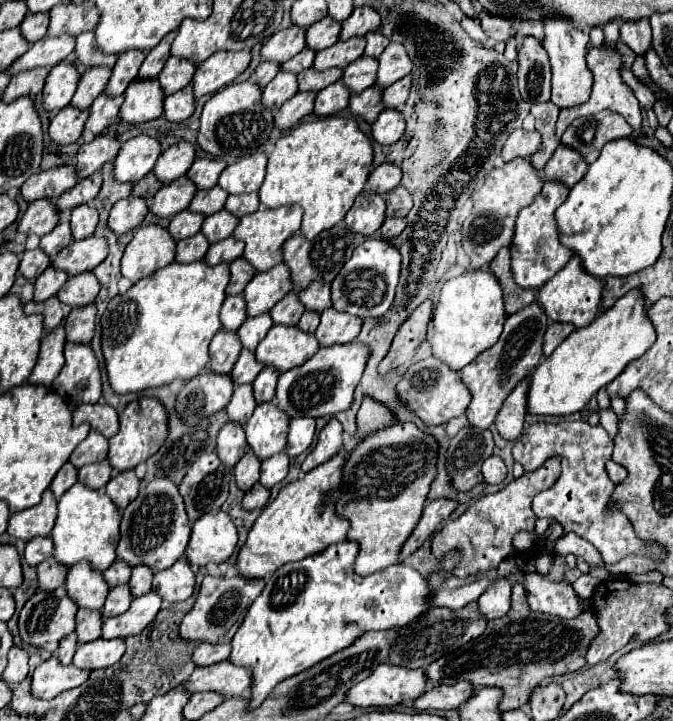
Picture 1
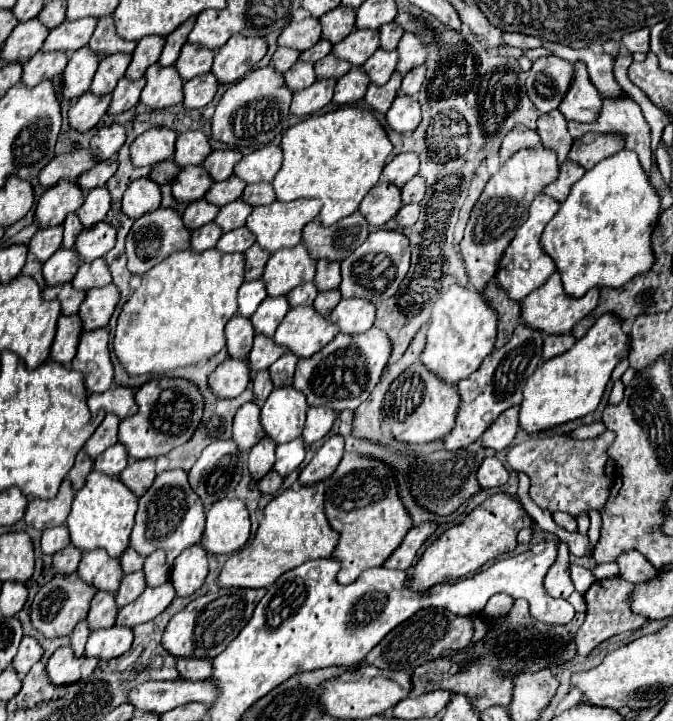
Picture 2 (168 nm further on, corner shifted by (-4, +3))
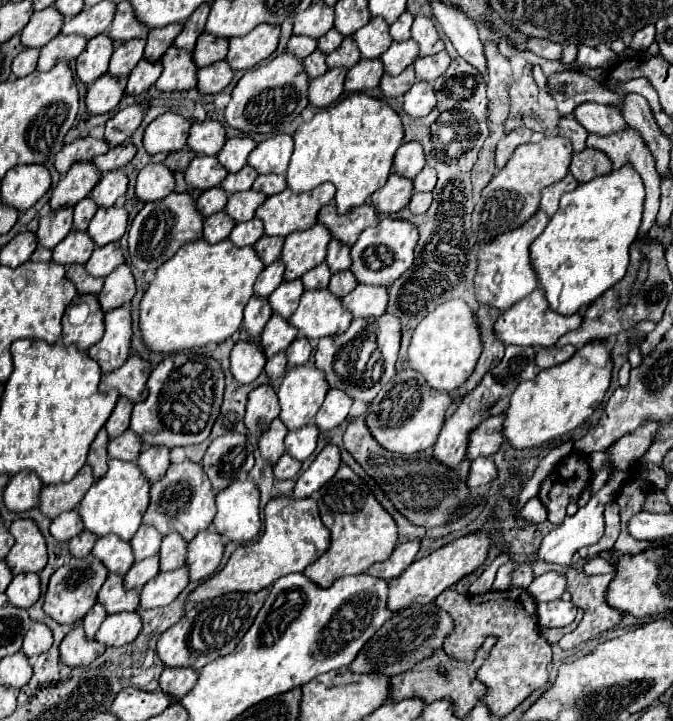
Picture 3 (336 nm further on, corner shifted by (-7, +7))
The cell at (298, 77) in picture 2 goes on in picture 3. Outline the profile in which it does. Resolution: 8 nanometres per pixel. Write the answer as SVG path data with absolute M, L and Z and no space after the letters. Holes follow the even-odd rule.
M315 50L313 54L309 54L309 56L303 60L303 68L305 68L305 74L307 74L309 78L321 76L321 74L327 70L327 66L325 66L325 54L321 54L319 50Z

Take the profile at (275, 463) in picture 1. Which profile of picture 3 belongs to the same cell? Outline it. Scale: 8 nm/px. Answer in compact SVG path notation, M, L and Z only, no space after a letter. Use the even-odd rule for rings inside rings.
M307 424L295 432L289 432L285 436L285 452L289 456L293 456L295 460L303 462L305 458L309 458L317 446L317 434L319 430L315 428L315 424Z

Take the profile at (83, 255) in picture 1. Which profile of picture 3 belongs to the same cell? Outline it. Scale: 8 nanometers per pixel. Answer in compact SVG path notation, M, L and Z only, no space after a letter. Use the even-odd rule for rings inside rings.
M119 206L99 208L93 216L87 234L95 242L95 246L107 246L109 242L117 242L127 230L127 210Z

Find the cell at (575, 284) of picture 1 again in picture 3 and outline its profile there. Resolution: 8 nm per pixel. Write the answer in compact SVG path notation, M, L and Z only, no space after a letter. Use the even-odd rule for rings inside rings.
M537 288L527 298L513 304L509 310L505 310L499 320L495 322L495 332L505 344L519 344L519 346L553 346L565 332L579 328L583 314L577 316L561 316L553 312L545 304L545 296L541 296L541 288Z

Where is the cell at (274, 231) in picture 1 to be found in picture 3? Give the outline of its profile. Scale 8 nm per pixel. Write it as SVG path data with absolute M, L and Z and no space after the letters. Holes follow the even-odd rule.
M321 184L313 192L293 194L289 188L269 196L255 212L265 224L267 236L289 236L315 226L317 212L335 196L333 184Z

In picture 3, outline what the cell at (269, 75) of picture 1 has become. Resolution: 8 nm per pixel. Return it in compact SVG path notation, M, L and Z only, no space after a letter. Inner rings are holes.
M291 36L291 40L287 42L287 52L299 60L309 56L315 48L317 48L317 40L313 40L309 36Z

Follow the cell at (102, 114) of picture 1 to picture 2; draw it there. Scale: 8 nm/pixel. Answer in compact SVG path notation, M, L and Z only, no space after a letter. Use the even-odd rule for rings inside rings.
M126 76L118 80L118 86L112 92L112 104L108 108L108 114L120 114L130 110L140 100L142 86L146 84L146 78L140 80L128 80Z

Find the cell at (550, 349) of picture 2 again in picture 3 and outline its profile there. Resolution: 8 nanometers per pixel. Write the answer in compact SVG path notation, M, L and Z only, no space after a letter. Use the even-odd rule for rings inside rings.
M571 344L569 346L563 346L563 348L537 348L537 366L539 368L551 368L555 364L561 364L565 360L569 360L573 354L575 354L577 348L573 348Z

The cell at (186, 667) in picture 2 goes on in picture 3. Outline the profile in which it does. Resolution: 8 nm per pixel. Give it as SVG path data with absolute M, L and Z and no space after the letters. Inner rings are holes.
M165 668L159 684L161 690L167 694L173 694L177 700L181 700L197 682L199 672L193 672L193 668Z

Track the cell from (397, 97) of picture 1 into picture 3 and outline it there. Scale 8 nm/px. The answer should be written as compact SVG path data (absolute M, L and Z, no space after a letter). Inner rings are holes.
M443 50L439 54L433 54L433 56L425 56L425 58L417 58L413 62L415 66L415 74L417 74L417 80L423 80L423 82L433 82L435 78L439 78L447 66L449 66L451 58L449 54Z

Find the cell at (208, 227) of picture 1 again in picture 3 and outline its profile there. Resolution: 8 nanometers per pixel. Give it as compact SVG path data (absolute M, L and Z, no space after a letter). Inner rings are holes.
M245 190L231 194L225 206L225 212L235 220L235 222L247 222L255 216L255 210L261 206L265 200L265 194L255 192L255 190Z

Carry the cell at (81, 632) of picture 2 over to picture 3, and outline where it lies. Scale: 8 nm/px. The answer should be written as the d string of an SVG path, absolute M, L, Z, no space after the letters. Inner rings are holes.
M95 604L95 606L87 612L87 616L83 618L83 628L85 628L85 636L87 636L89 640L95 636L95 632L99 630L99 626L101 626L101 622L103 622L105 616L107 616L107 612L105 612L105 608L103 608L101 604Z

